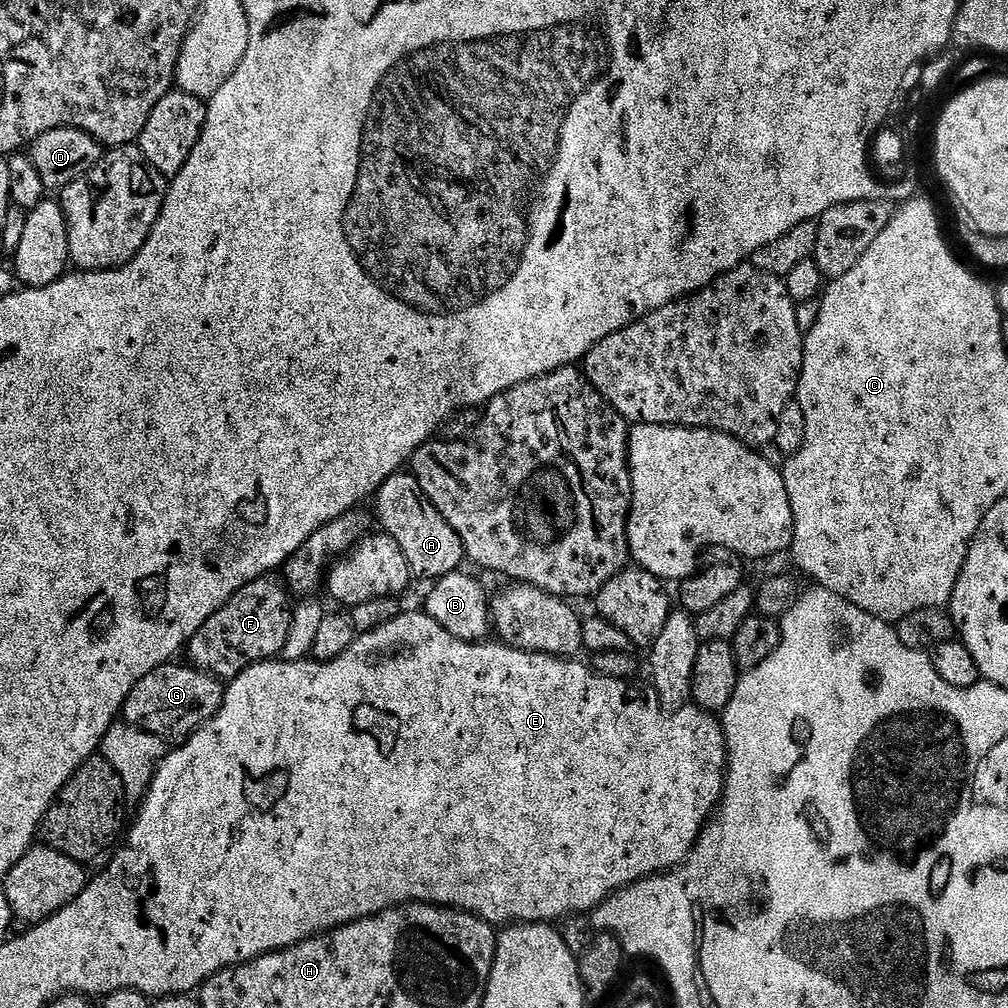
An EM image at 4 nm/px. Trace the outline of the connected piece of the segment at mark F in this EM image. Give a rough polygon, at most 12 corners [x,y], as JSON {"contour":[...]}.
{"contour":[[279,579],[242,586],[186,645],[230,682],[275,660],[293,605]]}

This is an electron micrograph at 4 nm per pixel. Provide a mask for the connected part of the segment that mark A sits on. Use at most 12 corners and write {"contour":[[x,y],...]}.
{"contour":[[411,474],[377,490],[376,516],[413,577],[435,582],[462,538]]}

